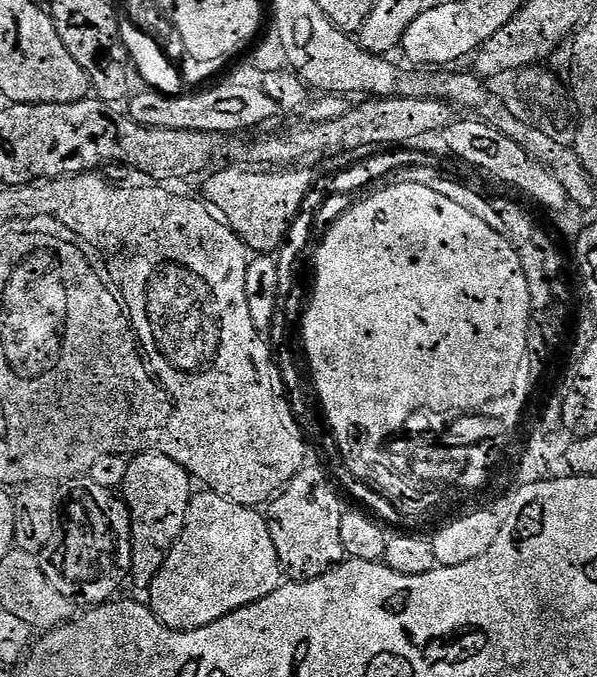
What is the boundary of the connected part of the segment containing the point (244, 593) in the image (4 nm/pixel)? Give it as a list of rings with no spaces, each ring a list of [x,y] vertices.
[[[219,490],[207,491],[197,491],[186,534],[182,534],[182,542],[178,542],[174,554],[170,554],[170,563],[166,565],[162,578],[158,578],[156,585],[150,589],[150,603],[156,613],[166,623],[185,630],[207,628],[210,624],[216,624],[222,618],[258,603],[282,584],[280,556],[276,552],[274,534],[268,525],[267,515],[261,509],[259,512],[236,500],[240,498],[235,495]]]

